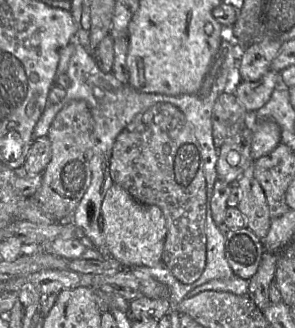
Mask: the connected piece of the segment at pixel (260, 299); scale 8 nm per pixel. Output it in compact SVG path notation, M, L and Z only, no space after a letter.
M264 252L255 275L249 280L248 296L260 310L270 304L269 288L278 267L278 254Z

